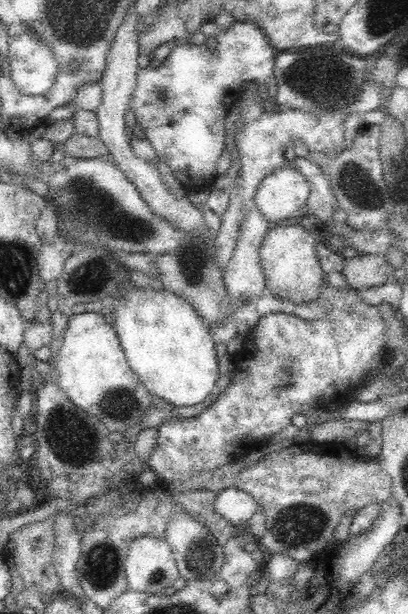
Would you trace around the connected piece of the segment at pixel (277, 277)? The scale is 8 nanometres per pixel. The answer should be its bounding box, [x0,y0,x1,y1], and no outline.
[259,224,326,304]

